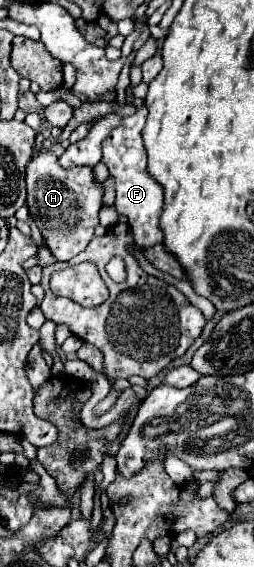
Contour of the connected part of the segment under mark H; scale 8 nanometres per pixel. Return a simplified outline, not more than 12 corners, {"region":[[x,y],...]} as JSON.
{"region":[[52,152],[26,166],[30,218],[52,256],[80,254],[100,224],[90,166]]}

